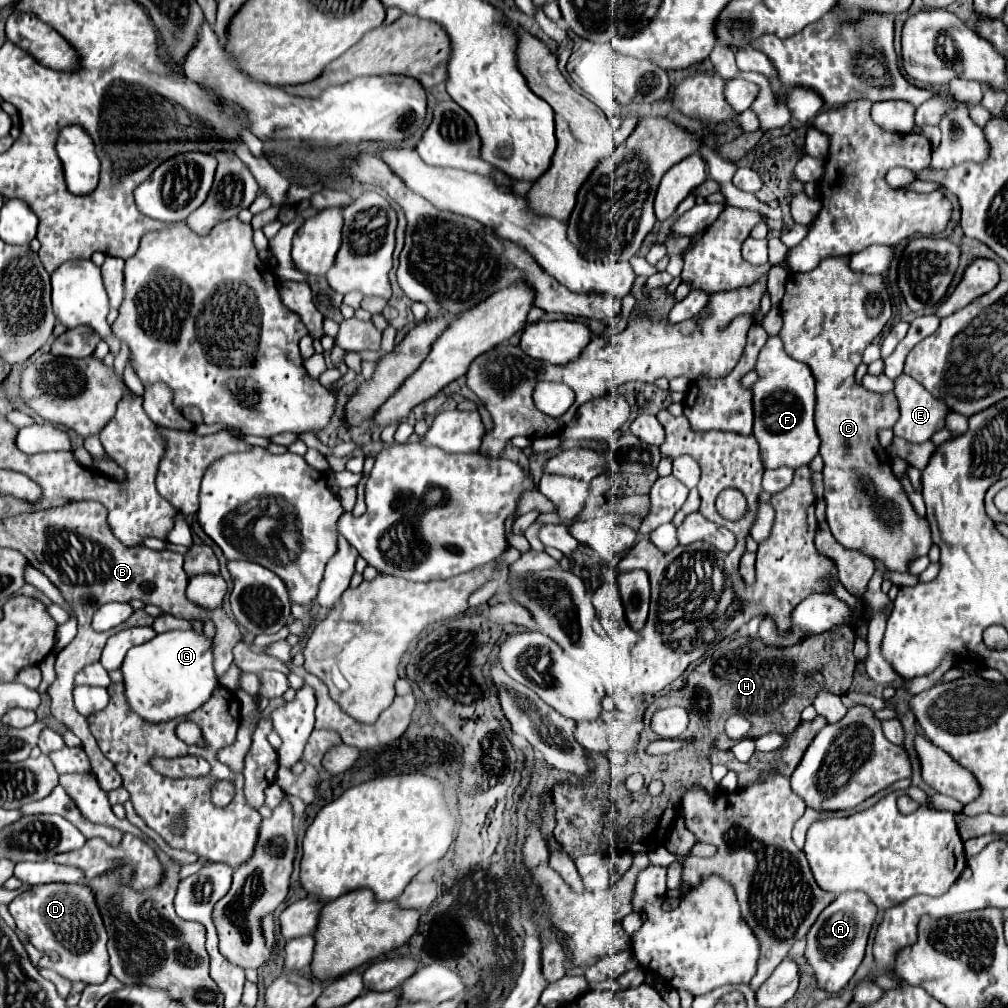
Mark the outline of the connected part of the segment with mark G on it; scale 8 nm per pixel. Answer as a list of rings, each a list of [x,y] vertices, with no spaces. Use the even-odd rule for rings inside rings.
[[[166,631],[142,645],[130,647],[120,667],[130,709],[148,723],[166,723],[202,707],[218,687],[210,649],[212,639],[196,631]]]

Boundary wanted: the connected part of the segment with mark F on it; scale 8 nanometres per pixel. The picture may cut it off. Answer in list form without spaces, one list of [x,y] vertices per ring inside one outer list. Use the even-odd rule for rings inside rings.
[[[770,337],[762,347],[756,363],[760,381],[752,385],[754,393],[754,437],[760,443],[764,469],[808,465],[818,455],[818,433],[814,427],[816,379],[806,363],[792,359],[782,345],[782,339]]]

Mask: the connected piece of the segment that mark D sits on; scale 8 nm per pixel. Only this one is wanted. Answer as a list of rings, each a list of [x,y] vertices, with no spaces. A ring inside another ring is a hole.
[[[44,883],[34,885],[28,891],[20,893],[10,905],[10,915],[16,921],[16,927],[28,935],[32,945],[42,951],[58,953],[58,961],[42,957],[42,967],[60,973],[70,981],[84,983],[104,983],[110,975],[108,951],[106,951],[106,929],[102,915],[98,911],[94,891],[82,883]]]

